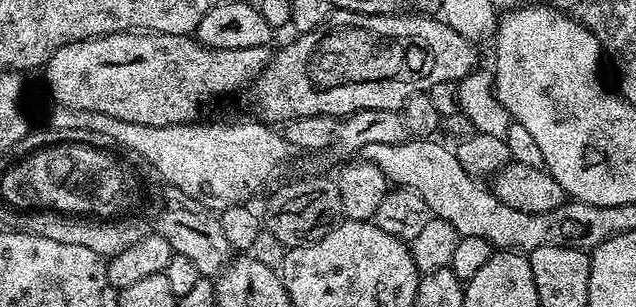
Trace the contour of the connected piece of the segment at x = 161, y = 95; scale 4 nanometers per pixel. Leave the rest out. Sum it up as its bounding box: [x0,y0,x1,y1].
[44,30,272,126]

